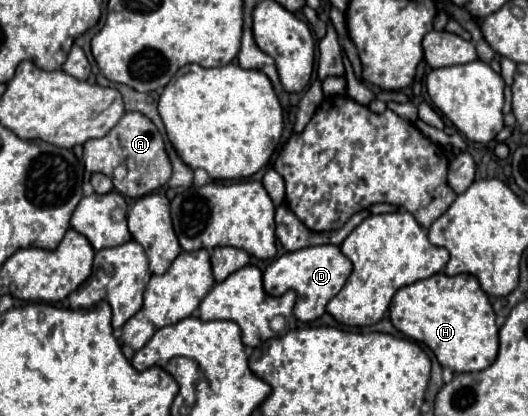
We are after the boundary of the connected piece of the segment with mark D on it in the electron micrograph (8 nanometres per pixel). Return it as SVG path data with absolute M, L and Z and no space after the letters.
M317 245L317 247L305 247L293 253L285 253L279 259L275 259L263 273L263 287L271 297L279 297L285 291L293 289L297 293L297 305L293 309L293 315L299 321L313 321L325 313L325 305L331 297L335 297L341 287L345 285L349 273L351 273L351 261L341 253L335 245Z

